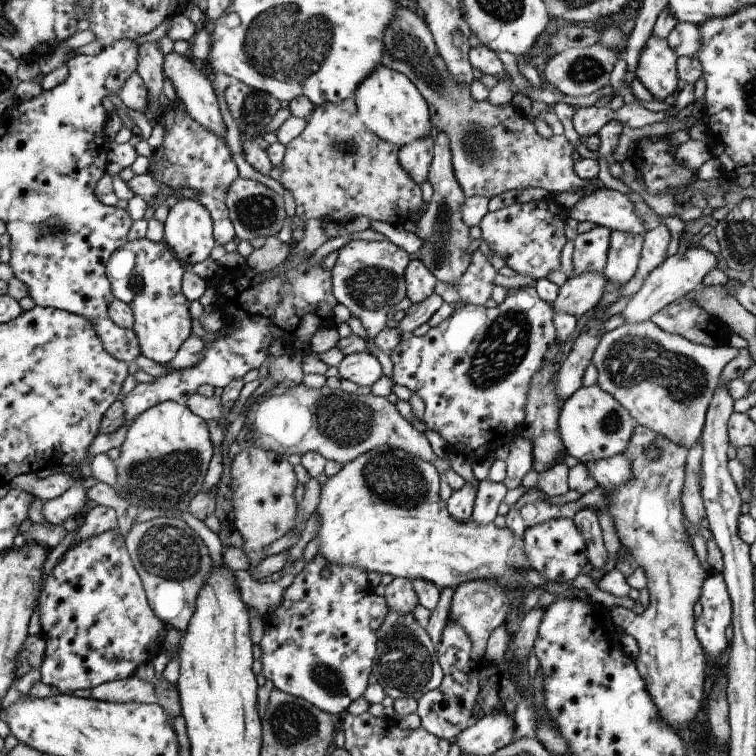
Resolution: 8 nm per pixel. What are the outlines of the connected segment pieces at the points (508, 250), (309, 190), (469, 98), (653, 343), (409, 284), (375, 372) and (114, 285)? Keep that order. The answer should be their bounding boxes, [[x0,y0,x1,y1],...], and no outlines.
[[479,200,568,280],[280,96,422,226],[381,7,601,199],[592,320,738,450],[404,259,437,303],[337,350,382,387],[105,237,192,364]]

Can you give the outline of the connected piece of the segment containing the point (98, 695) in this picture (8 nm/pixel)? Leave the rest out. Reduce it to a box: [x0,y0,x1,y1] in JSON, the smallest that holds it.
[92,674,156,703]

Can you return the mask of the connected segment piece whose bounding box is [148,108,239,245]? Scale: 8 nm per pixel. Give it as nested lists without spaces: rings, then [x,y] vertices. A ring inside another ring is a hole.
[[[185,110],[166,112],[159,121],[165,129],[164,140],[149,158],[148,173],[172,188],[194,188],[200,191],[200,201],[213,218],[213,235],[218,245],[226,244],[236,236],[233,222],[228,216],[225,200],[230,183],[238,178],[238,168],[226,141],[199,122]]]

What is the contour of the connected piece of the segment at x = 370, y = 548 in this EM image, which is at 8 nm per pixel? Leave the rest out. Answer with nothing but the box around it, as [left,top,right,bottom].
[316,445,534,593]

